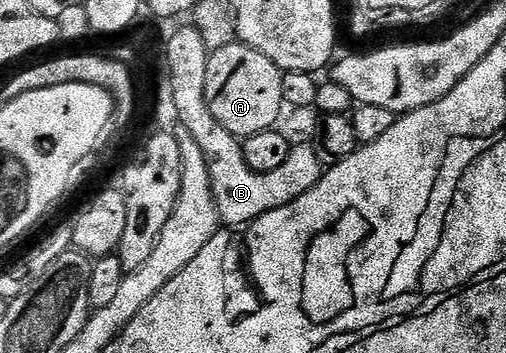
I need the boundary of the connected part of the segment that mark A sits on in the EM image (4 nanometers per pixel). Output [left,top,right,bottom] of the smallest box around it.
[206,42,284,138]

